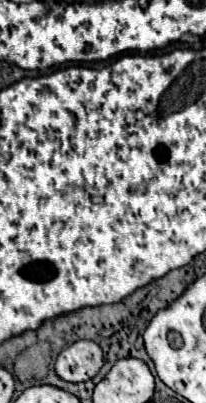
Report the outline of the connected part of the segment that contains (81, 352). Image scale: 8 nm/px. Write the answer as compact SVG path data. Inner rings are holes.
M79 340L59 354L59 368L55 368L55 372L61 380L79 384L95 378L103 364L101 346L93 340Z

